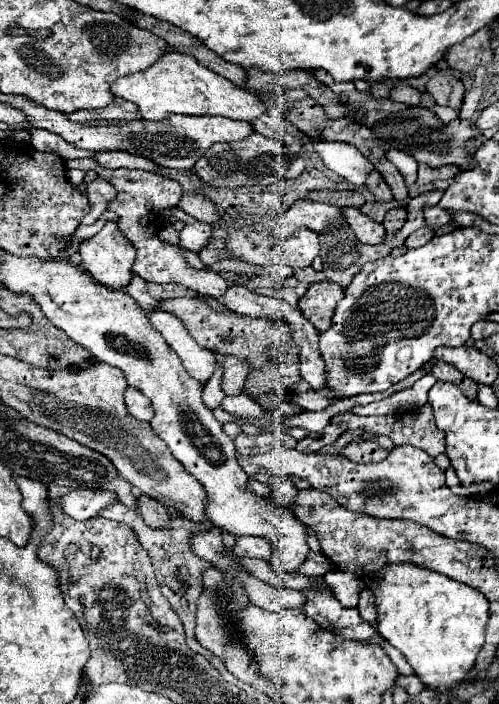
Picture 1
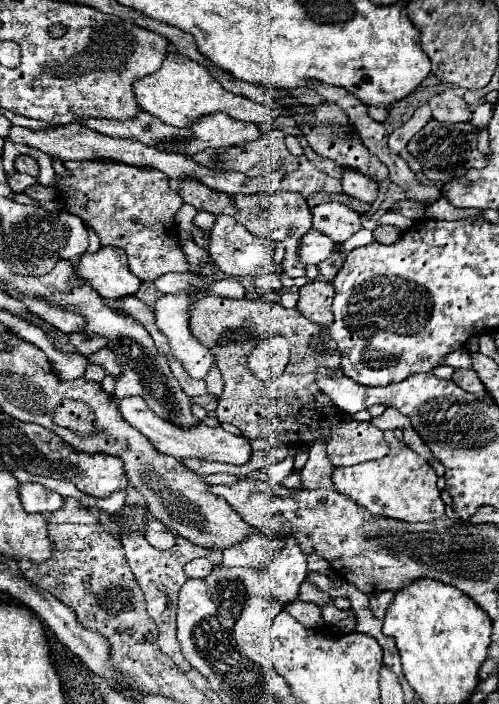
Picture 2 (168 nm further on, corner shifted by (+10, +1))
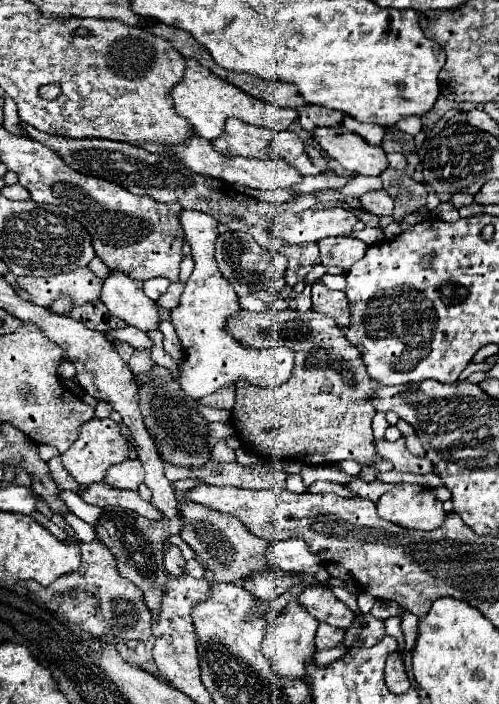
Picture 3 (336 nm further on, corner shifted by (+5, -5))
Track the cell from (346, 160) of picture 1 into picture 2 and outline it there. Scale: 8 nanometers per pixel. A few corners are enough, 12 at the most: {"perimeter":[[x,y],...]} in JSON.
{"perimeter":[[343,169],[343,193],[371,203],[377,185],[357,169]]}

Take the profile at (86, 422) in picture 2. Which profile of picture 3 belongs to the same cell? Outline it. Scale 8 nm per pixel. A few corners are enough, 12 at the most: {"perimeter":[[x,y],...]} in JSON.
{"perimeter":[[112,419],[82,425],[62,463],[78,483],[104,481],[128,457]]}

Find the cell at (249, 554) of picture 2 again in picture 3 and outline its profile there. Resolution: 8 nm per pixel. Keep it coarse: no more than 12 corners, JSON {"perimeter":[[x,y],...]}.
{"perimeter":[[302,539],[268,547],[282,571],[318,573],[324,563]]}

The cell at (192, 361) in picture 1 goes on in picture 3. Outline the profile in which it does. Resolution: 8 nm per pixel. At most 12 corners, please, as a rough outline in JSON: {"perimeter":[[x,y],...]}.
{"perimeter":[[182,209],[194,271],[172,325],[184,393],[240,381],[272,389],[302,351],[248,349],[226,331],[240,311],[214,259],[218,221]]}

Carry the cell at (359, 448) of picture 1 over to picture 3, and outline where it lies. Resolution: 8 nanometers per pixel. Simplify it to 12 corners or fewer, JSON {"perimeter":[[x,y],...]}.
{"perimeter":[[240,311],[250,347],[302,351],[274,389],[238,385],[262,461],[374,463],[362,353],[316,311]]}

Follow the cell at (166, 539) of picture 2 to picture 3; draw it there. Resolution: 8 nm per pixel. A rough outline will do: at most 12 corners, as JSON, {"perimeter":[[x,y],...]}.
{"perimeter":[[178,547],[164,551],[164,567],[182,577],[184,557]]}

